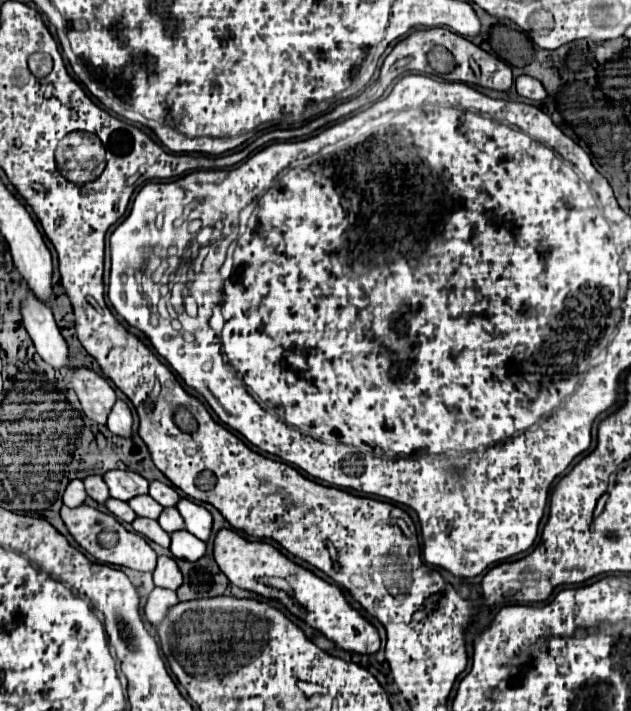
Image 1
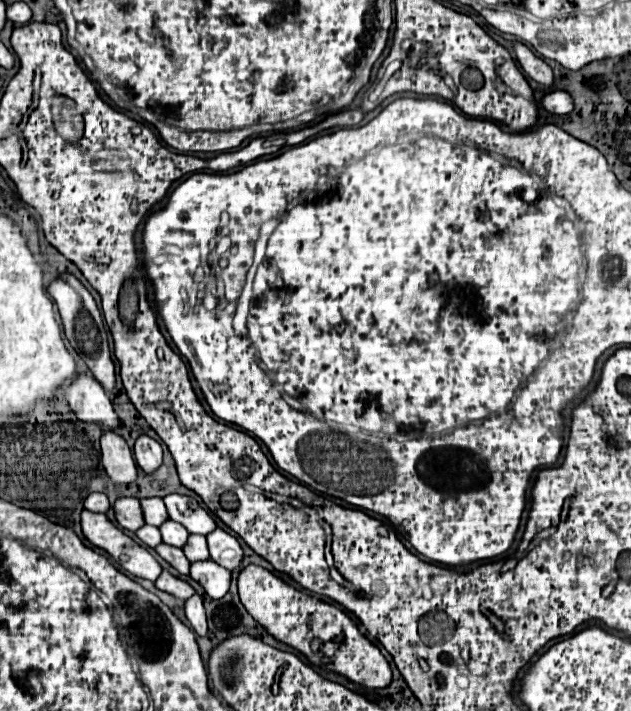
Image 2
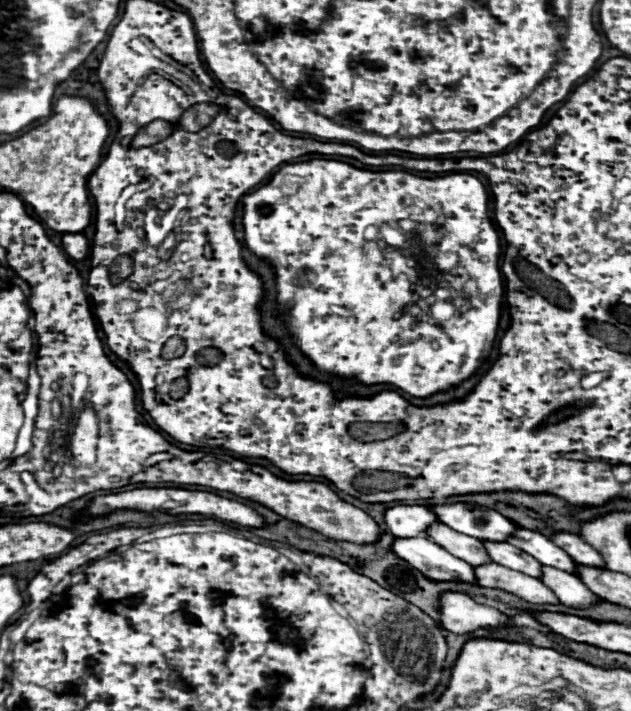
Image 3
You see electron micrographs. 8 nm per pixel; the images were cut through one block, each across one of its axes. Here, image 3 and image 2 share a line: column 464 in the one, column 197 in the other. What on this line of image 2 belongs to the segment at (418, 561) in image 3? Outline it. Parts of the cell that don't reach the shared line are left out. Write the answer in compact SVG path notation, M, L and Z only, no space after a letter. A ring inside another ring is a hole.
M212 560L204 562L192 562L190 566L190 576L206 590L206 594L214 600L220 600L222 596L228 594L230 590L230 580L232 572L222 568L220 564L214 564Z

